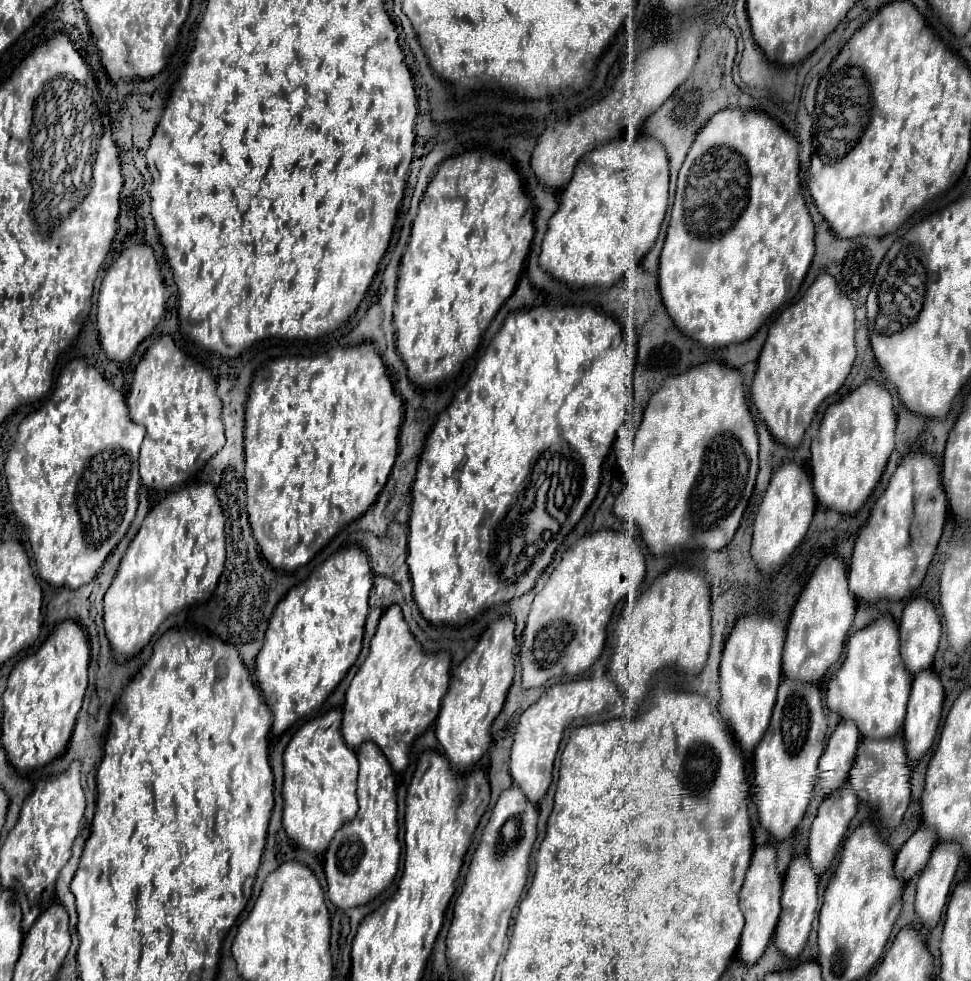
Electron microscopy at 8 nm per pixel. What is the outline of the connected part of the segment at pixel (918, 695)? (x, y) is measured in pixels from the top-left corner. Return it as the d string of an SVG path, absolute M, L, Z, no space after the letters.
M928 668L928 670L922 670L918 676L914 676L906 722L904 722L904 742L906 742L910 766L918 764L920 758L932 748L938 726L940 726L940 718L942 718L942 702L944 702L944 688L942 688L942 682L934 670Z

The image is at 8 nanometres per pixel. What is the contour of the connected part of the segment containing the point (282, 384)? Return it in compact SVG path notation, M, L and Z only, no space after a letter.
M362 344L362 346L338 347L328 352L312 357L281 357L268 361L256 372L254 382L250 386L250 396L246 402L246 508L248 508L248 522L252 528L252 536L258 542L260 554L264 560L276 568L276 570L294 570L298 566L308 564L318 550L322 550L334 536L336 532L362 516L370 504L378 498L378 492L386 484L390 470L394 466L396 454L398 454L398 432L400 432L400 422L404 416L404 404L400 394L392 388L392 382L386 374L386 366L376 352L372 344Z

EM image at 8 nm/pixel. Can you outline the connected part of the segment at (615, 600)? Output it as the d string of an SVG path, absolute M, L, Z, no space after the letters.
M592 532L570 546L544 590L532 602L520 648L522 686L528 690L544 686L548 680L588 670L604 650L614 608L624 598L636 596L644 576L644 554L620 532Z

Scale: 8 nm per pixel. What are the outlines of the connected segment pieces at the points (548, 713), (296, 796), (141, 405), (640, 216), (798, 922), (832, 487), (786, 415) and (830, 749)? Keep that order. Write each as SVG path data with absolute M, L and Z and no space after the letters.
M592 680L556 684L548 688L540 696L540 700L520 716L510 754L510 774L532 804L538 804L548 792L548 786L552 782L554 758L558 754L558 746L562 742L566 726L570 726L576 718L586 718L600 712L608 704L606 688L608 686Z
M340 708L330 710L328 714L316 718L310 724L304 724L294 738L290 740L286 752L284 752L284 812L282 812L282 824L288 834L288 838L302 850L308 850L312 854L324 854L330 846L330 840L342 828L342 824L348 824L358 812L356 802L356 780L358 780L358 758L352 748L346 746L340 734L342 724L342 712Z
M170 336L158 338L148 348L148 352L144 354L144 358L140 360L140 364L134 372L134 380L132 380L126 402L130 408L132 422L146 426L146 438L140 448L140 476L142 476L142 484L152 490L170 492L170 490L176 490L176 488L188 484L194 478L194 474L226 442L224 424L222 424L222 402L216 394L214 376L210 374L210 370L206 366L188 358L172 342Z
M648 136L632 142L614 140L588 152L560 194L558 212L550 218L550 226L542 242L540 268L572 288L612 288L628 270L636 268L654 246L668 208L668 180L666 150L658 140Z
M798 856L790 862L782 886L782 912L776 926L776 942L774 942L776 948L786 958L798 958L800 952L804 950L812 930L812 922L816 918L816 906L818 906L818 876L812 872L806 856Z
M868 380L828 408L820 426L822 446L812 446L810 460L814 494L820 506L842 514L854 514L866 504L894 450L894 428L896 414L892 396L874 380Z
M826 272L772 324L758 358L750 394L778 442L798 446L818 406L844 384L856 358L854 332L854 304Z
M842 720L828 740L828 746L820 758L820 772L848 772L854 764L860 732L854 722Z

